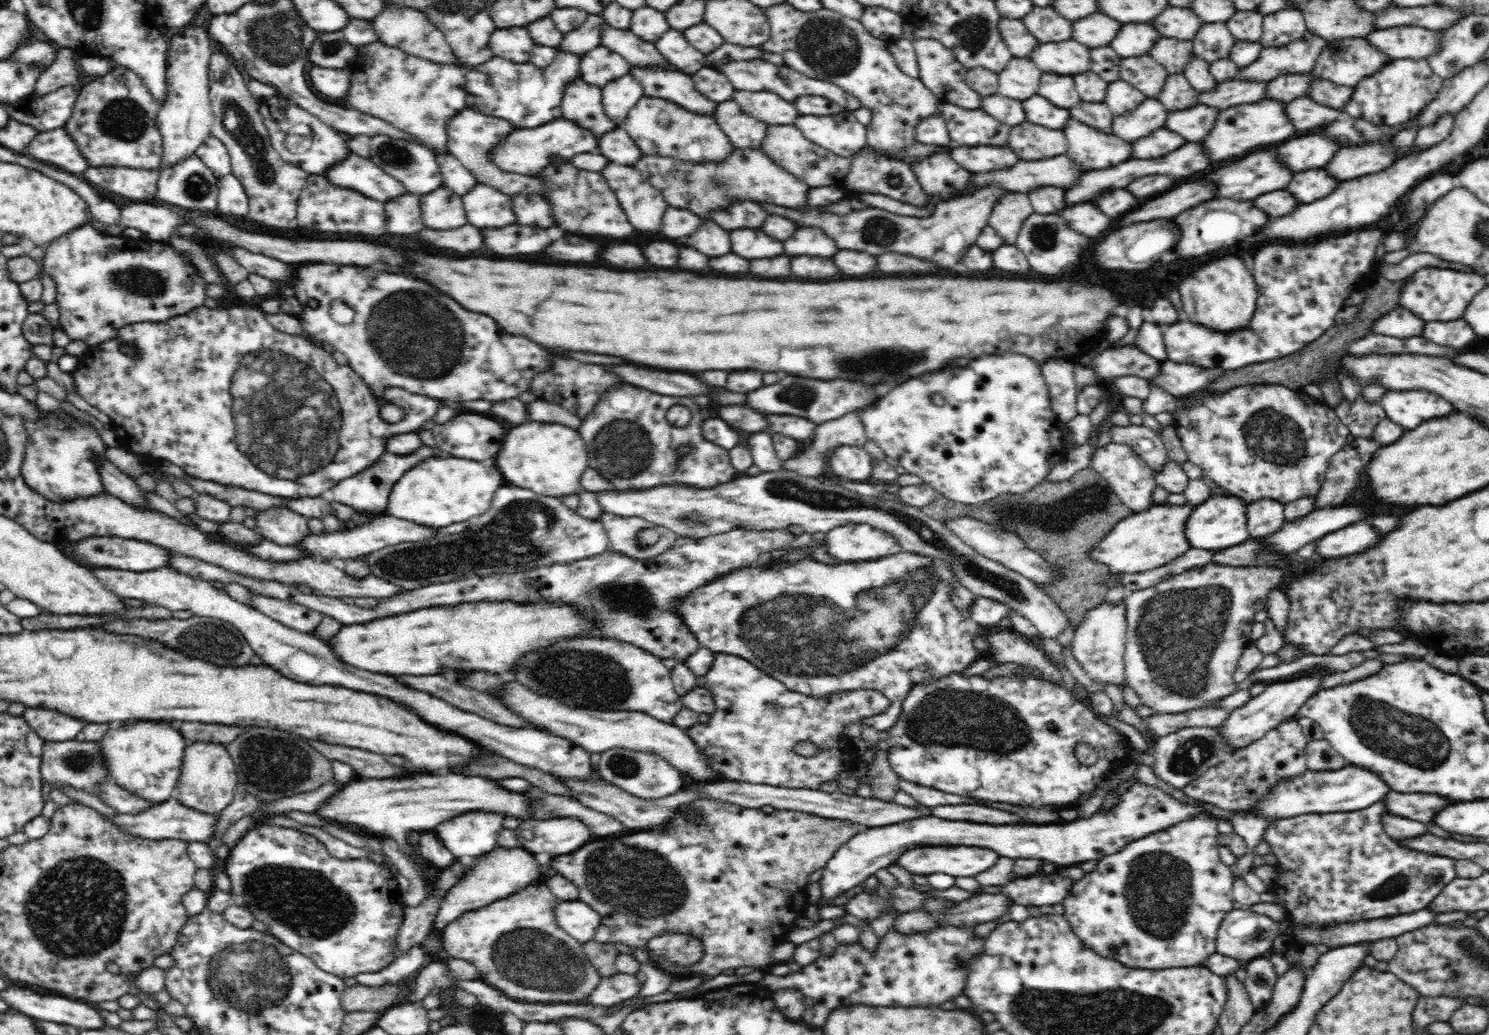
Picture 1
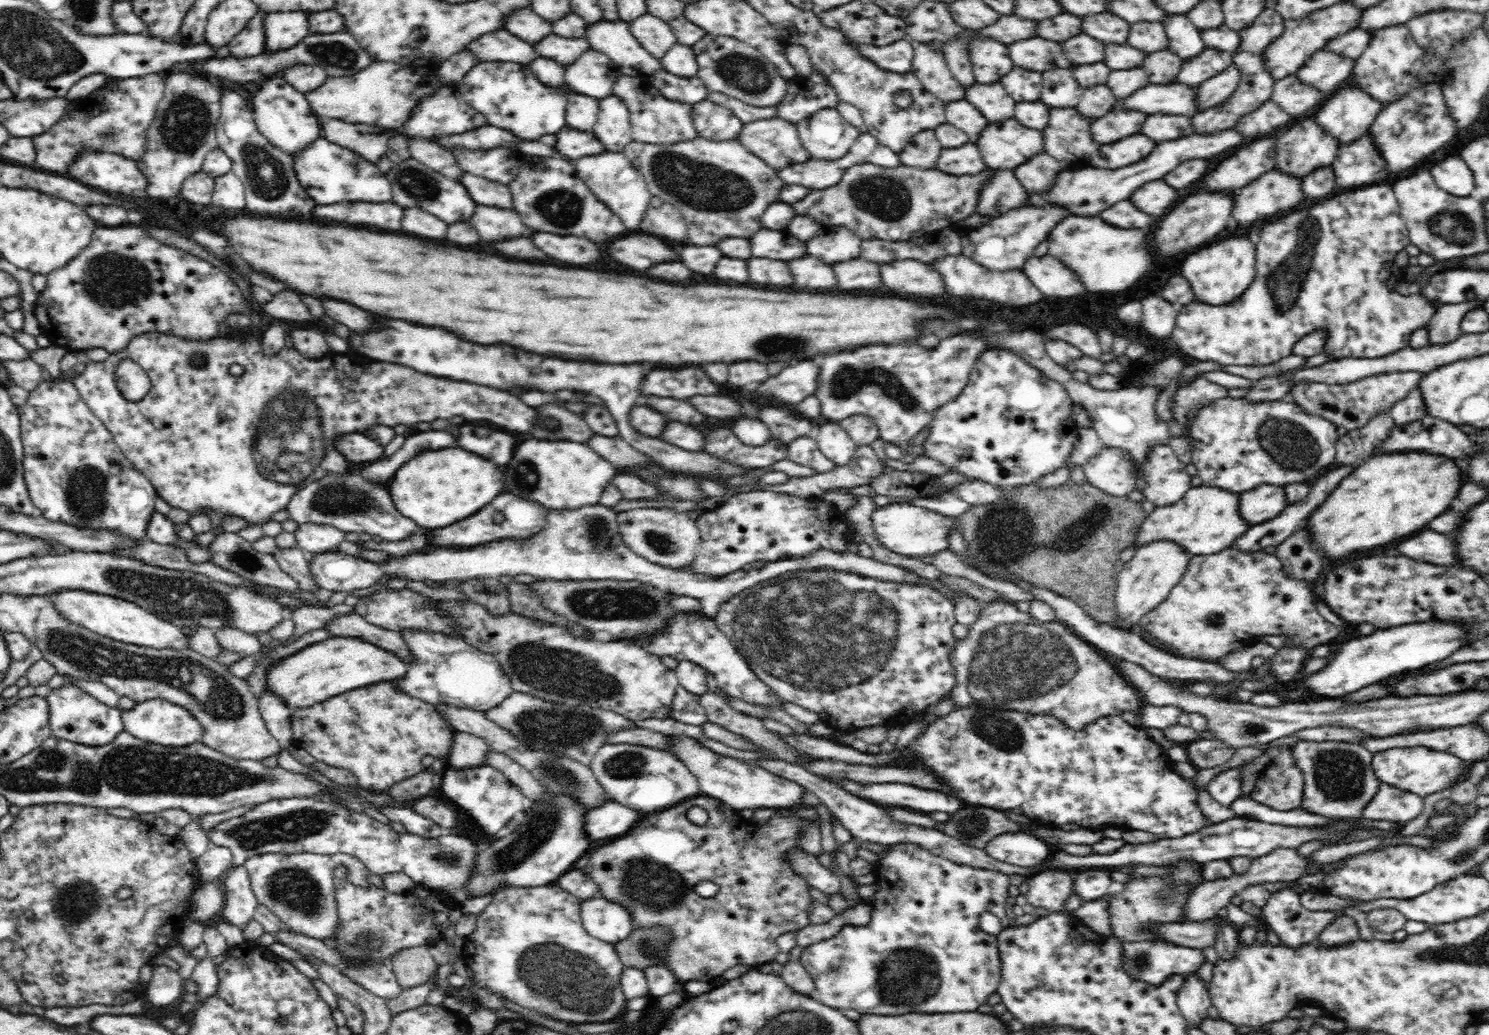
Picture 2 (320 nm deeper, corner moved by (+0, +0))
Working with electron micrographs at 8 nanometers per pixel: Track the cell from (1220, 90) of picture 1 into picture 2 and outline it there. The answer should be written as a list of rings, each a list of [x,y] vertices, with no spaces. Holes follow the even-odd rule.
[[[1149,83],[1146,88],[1136,90],[1130,98],[1120,102],[1120,110],[1138,110],[1146,114],[1196,114],[1195,88],[1184,84]]]

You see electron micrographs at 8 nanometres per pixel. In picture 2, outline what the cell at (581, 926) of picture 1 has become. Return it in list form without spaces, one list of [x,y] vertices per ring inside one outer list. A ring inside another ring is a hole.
[[[602,896],[582,902],[582,923],[590,936],[614,945],[628,939],[636,929],[624,906]]]

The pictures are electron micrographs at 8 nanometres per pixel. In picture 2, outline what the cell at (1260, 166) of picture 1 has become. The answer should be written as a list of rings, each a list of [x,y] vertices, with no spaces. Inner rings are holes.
[[[1306,118],[1293,127],[1289,126],[1288,131],[1277,138],[1275,168],[1294,174],[1294,176],[1306,176],[1308,172],[1316,170],[1316,167],[1331,166],[1337,159],[1340,146],[1339,140],[1317,124],[1315,118]]]

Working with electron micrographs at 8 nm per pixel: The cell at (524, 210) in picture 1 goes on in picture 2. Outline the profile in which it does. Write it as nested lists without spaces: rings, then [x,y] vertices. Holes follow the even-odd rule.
[[[462,174],[462,180],[459,180],[471,193],[472,198],[477,204],[486,206],[504,206],[512,208],[512,196],[510,189],[505,184],[498,184],[491,180],[482,180],[472,174]]]

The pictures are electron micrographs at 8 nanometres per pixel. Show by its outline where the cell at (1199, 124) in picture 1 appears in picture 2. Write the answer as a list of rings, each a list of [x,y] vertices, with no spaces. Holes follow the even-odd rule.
[[[1150,114],[1142,124],[1142,134],[1152,136],[1154,142],[1176,140],[1180,136],[1192,134],[1188,116],[1168,116],[1168,114]]]

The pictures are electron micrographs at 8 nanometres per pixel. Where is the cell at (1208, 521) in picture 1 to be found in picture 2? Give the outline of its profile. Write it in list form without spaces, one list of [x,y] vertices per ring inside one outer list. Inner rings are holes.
[[[1261,485],[1241,494],[1240,514],[1257,525],[1276,518],[1289,504],[1286,486]]]

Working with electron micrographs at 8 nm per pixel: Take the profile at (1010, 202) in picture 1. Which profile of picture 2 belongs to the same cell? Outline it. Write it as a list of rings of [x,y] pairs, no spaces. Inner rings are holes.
[[[1012,170],[998,172],[996,178],[992,176],[984,184],[984,190],[980,190],[980,196],[978,196],[978,212],[990,216],[990,218],[1000,215],[996,212],[996,208],[998,208],[996,204],[1000,200],[1004,202],[1004,196],[1006,196],[1006,212],[1022,206],[1026,200],[1026,190],[1020,186],[1020,182],[1016,180]]]

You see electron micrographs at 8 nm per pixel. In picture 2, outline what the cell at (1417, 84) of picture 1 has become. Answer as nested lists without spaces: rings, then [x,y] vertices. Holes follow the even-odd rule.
[[[1392,24],[1372,31],[1368,46],[1354,60],[1351,82],[1386,106],[1408,90],[1423,86],[1419,80],[1422,68],[1422,47],[1416,44],[1410,29],[1405,24]]]

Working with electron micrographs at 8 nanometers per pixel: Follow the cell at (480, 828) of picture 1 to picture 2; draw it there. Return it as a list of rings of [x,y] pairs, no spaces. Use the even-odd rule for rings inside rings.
[[[478,764],[472,768],[458,768],[442,772],[442,794],[446,794],[448,800],[452,800],[458,810],[464,810],[471,818],[474,825],[479,826],[483,832],[494,836],[502,830],[516,812],[522,812],[530,807],[530,799],[515,785],[506,775],[494,766]]]

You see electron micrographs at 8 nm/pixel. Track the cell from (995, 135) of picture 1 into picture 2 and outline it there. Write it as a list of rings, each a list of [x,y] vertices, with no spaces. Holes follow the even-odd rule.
[[[965,98],[956,102],[945,103],[945,119],[946,123],[956,126],[968,134],[970,142],[976,142],[976,138],[988,126],[988,120]]]

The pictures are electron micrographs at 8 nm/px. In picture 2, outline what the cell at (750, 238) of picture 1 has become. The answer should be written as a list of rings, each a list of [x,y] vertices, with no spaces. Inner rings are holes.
[[[762,228],[758,230],[752,240],[752,254],[756,258],[772,258],[772,260],[796,260],[808,256],[806,242],[800,242],[796,236]]]

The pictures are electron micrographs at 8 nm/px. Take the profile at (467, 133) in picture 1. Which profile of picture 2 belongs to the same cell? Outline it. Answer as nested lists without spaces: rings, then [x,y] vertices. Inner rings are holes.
[[[444,86],[436,94],[424,96],[422,100],[416,102],[408,122],[401,126],[401,130],[406,136],[432,140],[432,138],[444,138],[444,136],[452,136],[452,134],[464,134],[464,132],[474,130],[484,124],[486,124],[486,118],[478,110],[472,110],[470,105],[460,98],[458,92]]]

